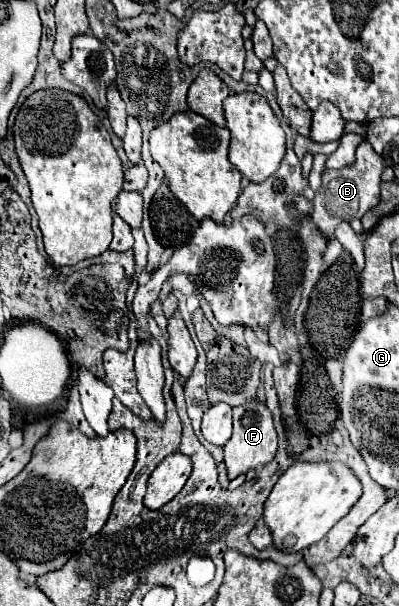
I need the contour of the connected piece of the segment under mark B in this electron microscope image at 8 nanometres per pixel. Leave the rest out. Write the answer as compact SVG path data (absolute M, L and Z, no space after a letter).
M365 140L357 146L355 164L343 170L323 170L321 186L313 200L313 220L323 234L333 236L339 222L349 222L351 218L361 218L379 202L379 184L381 184L383 160L373 152L371 144Z

